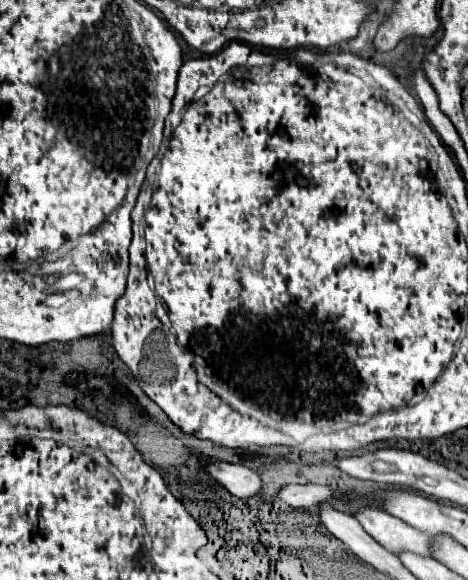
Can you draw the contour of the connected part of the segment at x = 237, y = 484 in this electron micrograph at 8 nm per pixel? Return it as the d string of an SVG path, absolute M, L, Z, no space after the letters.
M211 463L207 473L219 481L231 495L235 497L253 497L263 489L259 473L245 465L231 465L231 463Z

